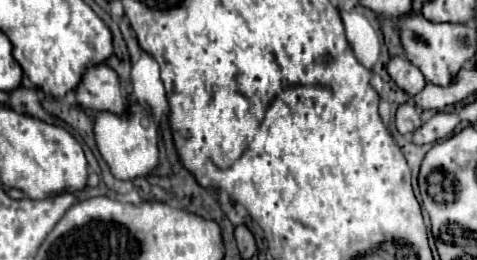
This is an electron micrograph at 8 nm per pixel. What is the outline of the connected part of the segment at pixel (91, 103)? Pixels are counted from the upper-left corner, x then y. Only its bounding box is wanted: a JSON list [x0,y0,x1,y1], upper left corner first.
[74,64,130,116]

